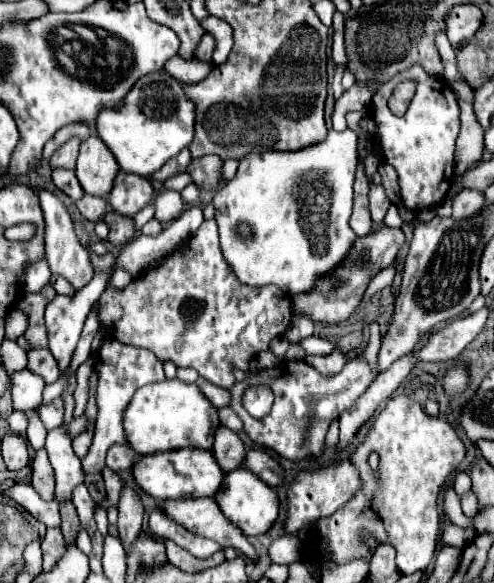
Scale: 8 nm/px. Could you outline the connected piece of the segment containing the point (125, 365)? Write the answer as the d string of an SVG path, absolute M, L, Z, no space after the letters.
M108 339L96 353L96 373L98 373L98 385L96 385L98 417L96 417L96 431L94 431L92 447L88 455L82 459L84 473L92 473L92 469L94 473L100 473L104 469L104 457L112 443L126 445L126 437L122 431L122 411L128 407L136 389L148 383L164 381L162 361L152 351L146 351L142 347L130 347L130 345L118 343L116 339Z

